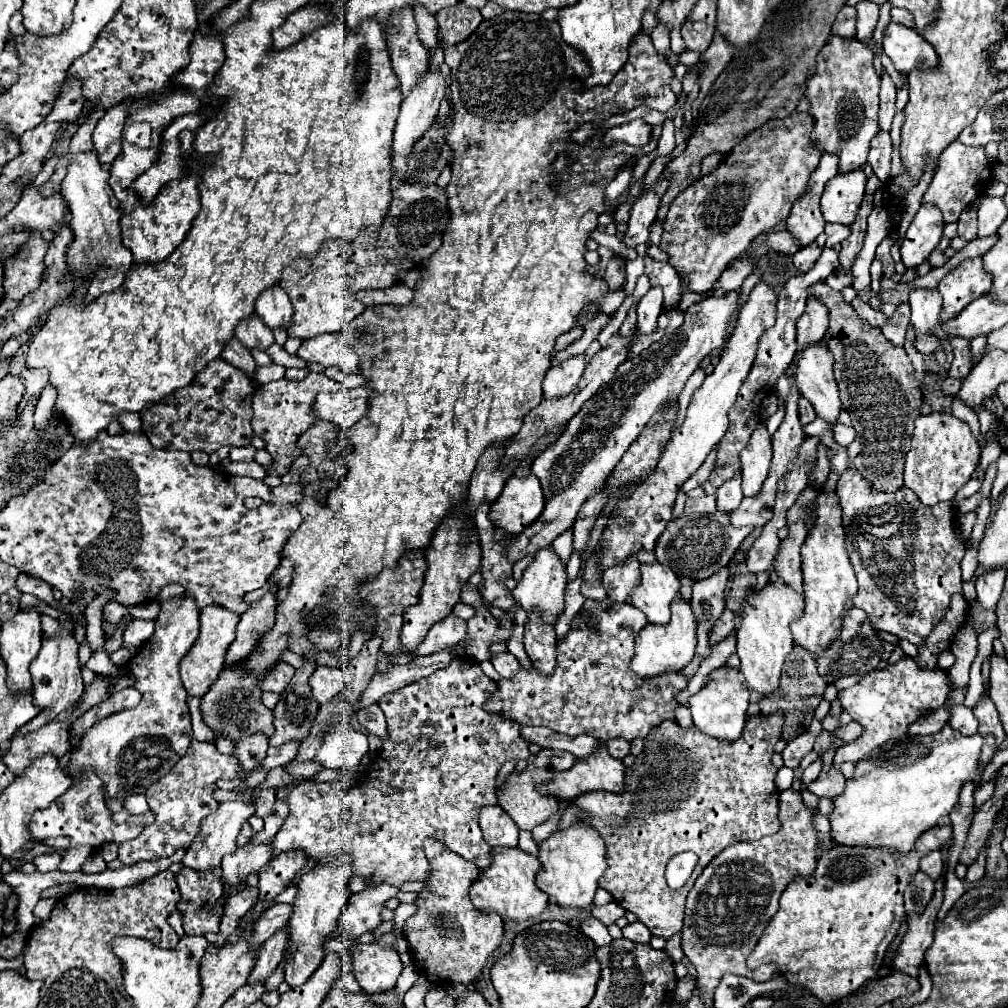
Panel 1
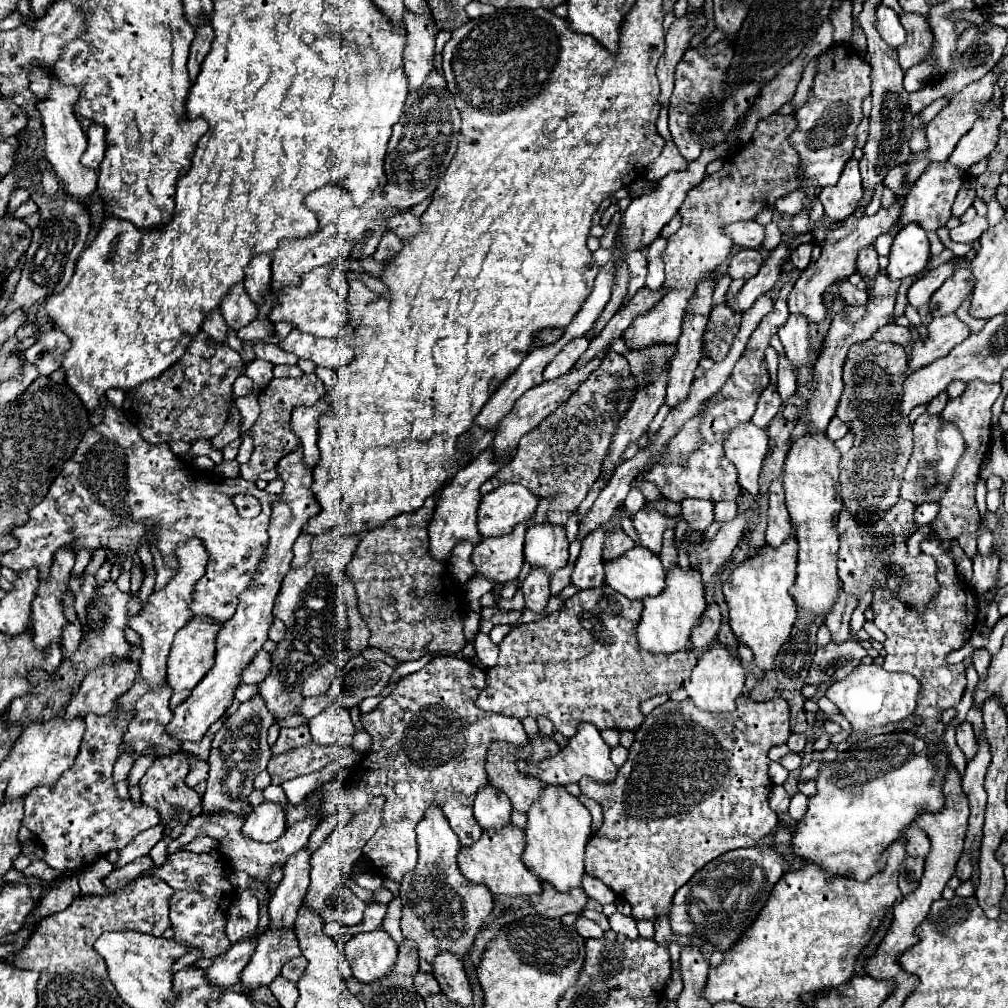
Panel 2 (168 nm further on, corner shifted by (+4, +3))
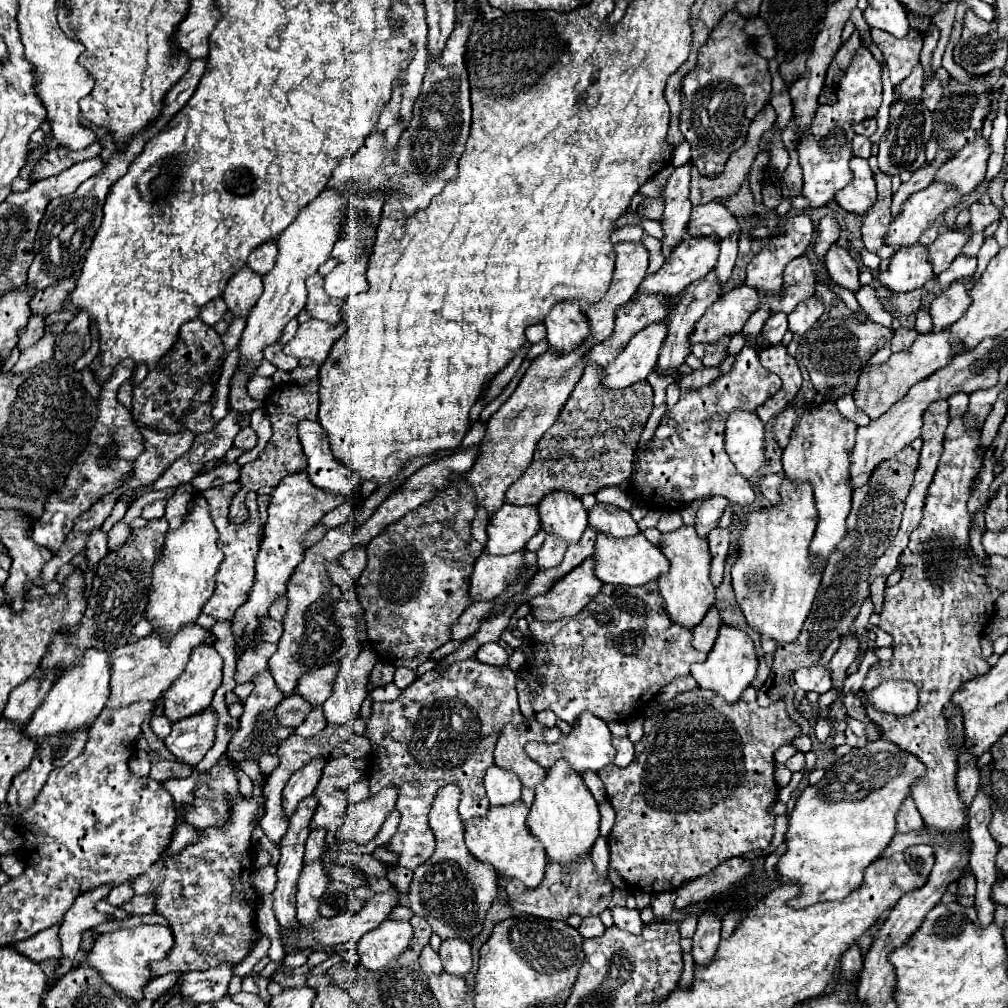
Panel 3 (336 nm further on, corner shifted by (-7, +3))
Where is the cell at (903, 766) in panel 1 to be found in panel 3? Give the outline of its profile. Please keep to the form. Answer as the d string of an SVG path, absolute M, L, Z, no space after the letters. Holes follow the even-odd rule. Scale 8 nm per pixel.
M882 738L868 742L862 748L852 748L824 774L818 786L808 786L800 794L790 814L790 824L786 834L788 850L776 864L778 872L802 886L802 896L806 898L806 904L846 898L852 890L862 886L864 870L876 858L880 858L888 848L888 844L892 842L896 834L896 814L904 804L904 800L910 796L912 786L918 780L922 780L924 774L926 766L914 754L902 752L896 744L886 742Z

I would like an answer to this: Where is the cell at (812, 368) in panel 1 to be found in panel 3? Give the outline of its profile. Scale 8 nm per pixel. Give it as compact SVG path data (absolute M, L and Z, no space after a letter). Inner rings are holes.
M812 296L806 302L800 302L796 310L788 314L788 330L796 336L804 336L822 316L822 312L824 312L824 306L816 296Z

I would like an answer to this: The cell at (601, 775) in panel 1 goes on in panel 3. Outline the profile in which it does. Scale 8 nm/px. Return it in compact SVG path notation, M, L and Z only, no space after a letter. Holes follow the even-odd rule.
M588 712L580 714L580 718L578 718L578 722L576 722L576 726L574 726L574 730L572 730L572 734L562 736L556 744L528 742L524 750L526 750L526 754L528 754L536 764L540 764L540 766L546 768L546 770L552 768L556 760L566 760L566 762L570 764L570 768L576 770L578 774L586 772L586 770L598 772L600 768L612 764L614 758L616 758L616 750L614 750L614 746L612 746L612 734L610 734L606 722L600 720L600 718L596 718L594 714L588 714Z

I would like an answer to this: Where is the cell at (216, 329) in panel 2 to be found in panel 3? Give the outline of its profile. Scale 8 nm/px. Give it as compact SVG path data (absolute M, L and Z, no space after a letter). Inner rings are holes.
M214 298L212 302L208 302L208 306L204 306L204 310L200 312L200 320L206 322L208 326L214 326L216 322L220 322L224 318L224 314L228 312L224 298Z

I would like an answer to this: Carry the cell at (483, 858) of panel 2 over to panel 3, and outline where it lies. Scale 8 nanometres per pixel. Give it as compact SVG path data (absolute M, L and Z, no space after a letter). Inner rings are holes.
M516 802L514 806L490 808L486 818L476 818L464 826L464 838L472 856L484 864L492 864L502 880L516 878L524 882L524 886L536 888L544 880L546 854L540 842L528 832L526 816L528 808L522 802Z

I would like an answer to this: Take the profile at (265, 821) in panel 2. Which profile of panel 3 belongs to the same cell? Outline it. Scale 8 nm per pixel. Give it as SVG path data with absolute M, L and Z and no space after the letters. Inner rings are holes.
M320 758L312 760L312 762L308 762L308 766L298 770L296 774L292 774L292 778L286 782L286 786L282 790L282 812L284 812L286 820L290 820L290 816L298 810L300 802L314 792L324 764L326 762Z

